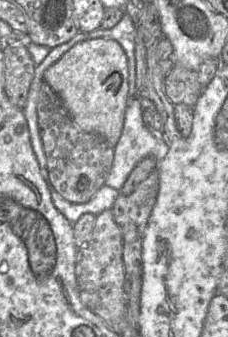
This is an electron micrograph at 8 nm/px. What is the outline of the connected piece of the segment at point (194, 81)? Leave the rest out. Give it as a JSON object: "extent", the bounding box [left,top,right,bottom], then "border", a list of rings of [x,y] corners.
{"extent":[164,63,203,107],"border":[[[178,63],[164,77],[165,94],[174,105],[185,104],[193,107],[203,90],[197,71],[189,70]]]}

